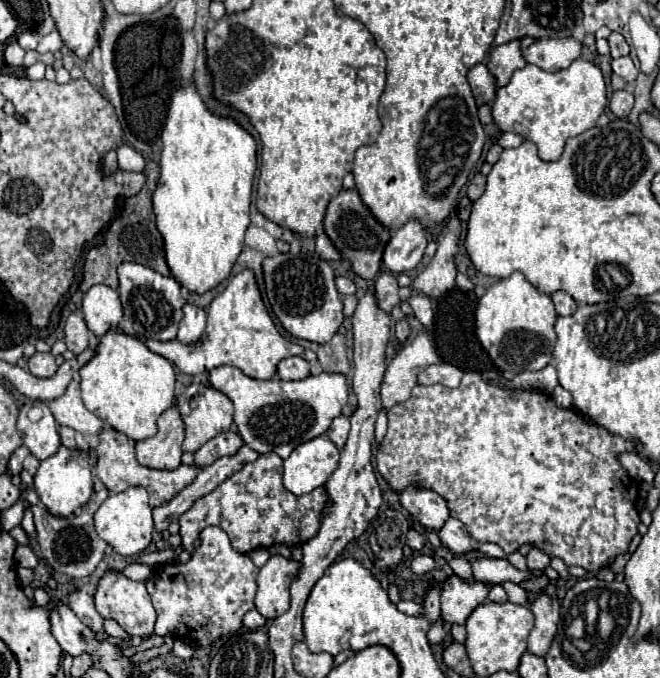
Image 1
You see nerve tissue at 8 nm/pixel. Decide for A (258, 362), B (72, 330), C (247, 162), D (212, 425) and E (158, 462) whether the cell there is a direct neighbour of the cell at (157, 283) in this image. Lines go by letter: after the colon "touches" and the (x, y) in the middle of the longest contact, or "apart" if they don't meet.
A: touches (159, 340)
B: apart
C: touches (176, 280)
D: apart
E: apart

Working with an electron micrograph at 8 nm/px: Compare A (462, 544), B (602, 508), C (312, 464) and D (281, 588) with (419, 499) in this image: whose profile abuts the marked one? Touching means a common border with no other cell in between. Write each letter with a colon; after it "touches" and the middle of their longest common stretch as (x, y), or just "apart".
A: touches (443, 523)
B: touches (429, 488)
C: apart
D: apart

